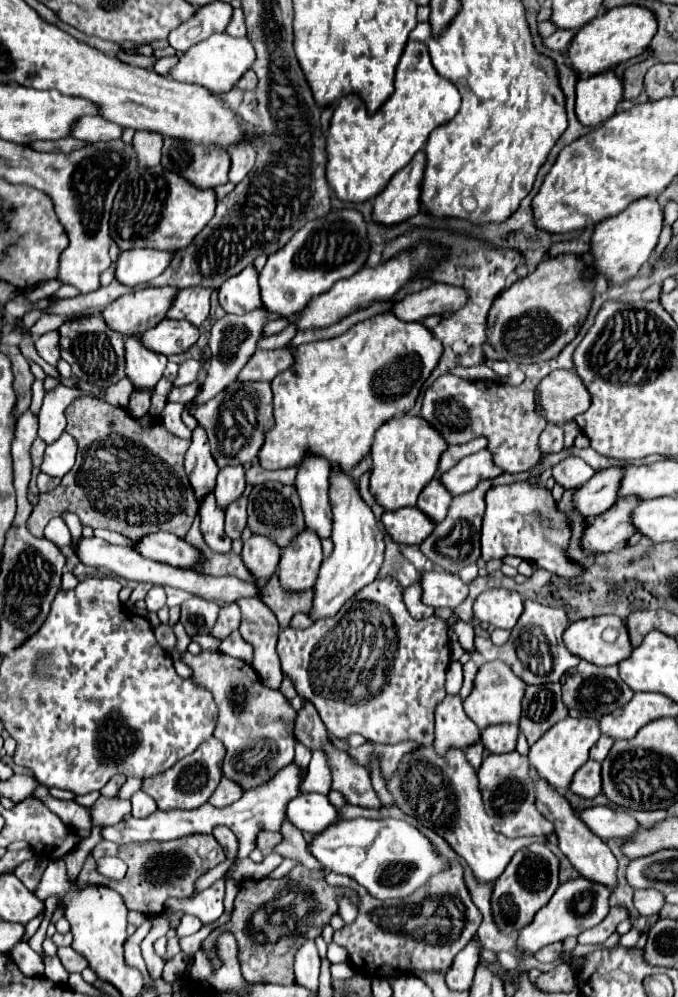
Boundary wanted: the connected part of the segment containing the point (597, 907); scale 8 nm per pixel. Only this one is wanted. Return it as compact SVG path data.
M578 878L578 880L568 880L564 884L558 886L556 894L552 896L552 900L534 916L534 920L524 926L516 938L516 950L518 952L526 952L526 954L536 954L540 948L554 944L554 942L562 942L570 936L578 936L580 932L600 924L610 906L608 906L608 898L610 898L610 890L604 888L602 884L592 884L590 880Z

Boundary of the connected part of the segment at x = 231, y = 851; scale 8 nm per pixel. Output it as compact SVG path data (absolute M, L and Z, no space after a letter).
M218 828L214 832L214 838L220 842L226 856L230 860L236 860L236 856L238 856L238 840L236 840L236 836L232 832L228 832L228 828Z

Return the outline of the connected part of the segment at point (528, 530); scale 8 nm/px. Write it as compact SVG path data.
M514 482L510 486L496 486L486 492L486 512L482 520L482 560L492 558L502 560L504 556L518 556L522 560L534 562L544 570L560 574L564 578L582 572L582 566L566 558L566 546L570 538L570 528L566 516L556 510L552 494L540 482L532 486L526 482Z

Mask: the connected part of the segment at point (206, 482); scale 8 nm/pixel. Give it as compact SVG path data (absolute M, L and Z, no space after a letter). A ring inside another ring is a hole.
M196 428L192 432L192 444L186 452L186 462L184 462L188 480L194 488L194 496L198 502L204 500L204 496L208 496L214 486L216 486L216 462L210 454L208 448L208 438L204 436L204 428Z

